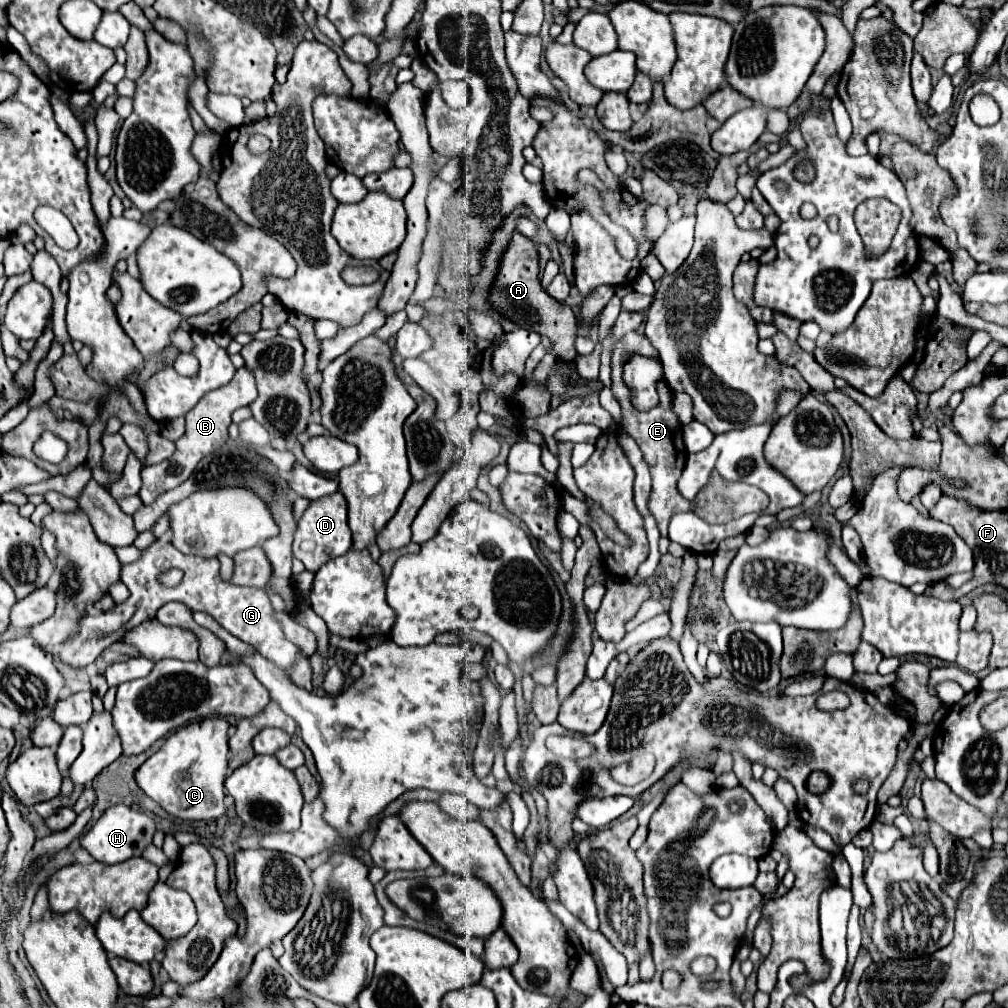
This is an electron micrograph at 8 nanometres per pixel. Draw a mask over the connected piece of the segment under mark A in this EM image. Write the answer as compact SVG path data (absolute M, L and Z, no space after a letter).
M521 233L513 235L513 241L503 257L497 283L491 289L491 301L505 317L511 317L519 327L525 327L525 329L531 329L539 335L549 337L555 347L555 355L559 359L571 363L577 357L577 351L575 351L577 321L575 321L573 309L561 301L553 301L549 297L549 293L541 287L537 247L533 241L529 241Z

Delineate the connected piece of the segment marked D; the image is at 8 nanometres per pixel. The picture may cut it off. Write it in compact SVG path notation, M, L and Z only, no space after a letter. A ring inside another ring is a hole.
M337 491L333 495L311 501L311 505L305 509L303 517L297 523L293 555L305 565L307 571L315 573L323 563L339 555L345 555L349 549L351 549L351 529L347 525L347 501L343 493Z

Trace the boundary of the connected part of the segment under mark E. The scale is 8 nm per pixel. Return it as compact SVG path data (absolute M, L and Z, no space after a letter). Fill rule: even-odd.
M639 333L625 335L615 345L615 351L613 351L613 357L611 357L611 367L613 367L611 391L613 391L615 399L619 401L619 405L621 405L621 427L637 441L637 445L643 451L645 461L649 463L651 477L653 477L653 491L651 491L651 499L649 499L649 509L651 509L651 513L657 521L657 527L659 527L661 535L665 537L671 515L677 513L677 511L689 511L691 509L691 503L687 499L683 499L677 491L677 479L681 477L681 471L683 471L685 459L687 459L685 445L683 445L683 439L681 439L681 423L677 421L677 415L671 409L673 407L673 397L671 397L671 389L667 387L665 381L661 381L661 385L657 385L659 405L649 409L649 411L633 409L633 403L629 401L629 389L625 389L625 383L621 381L621 373L623 373L623 367L627 363L625 355L651 355L651 351L653 351L653 345L649 341L641 341Z

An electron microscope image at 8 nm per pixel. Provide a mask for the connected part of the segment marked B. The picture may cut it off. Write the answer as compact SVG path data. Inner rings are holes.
M241 367L225 387L205 393L205 397L185 415L185 433L183 433L181 439L175 441L175 447L177 447L175 453L169 459L165 459L157 465L145 467L141 471L143 485L141 485L141 491L139 491L139 499L143 503L153 503L161 493L181 485L193 473L193 469L197 467L197 463L203 457L207 457L209 453L213 453L215 449L219 449L227 441L227 427L231 425L231 413L239 407L249 405L255 399L257 399L255 379L245 367Z

